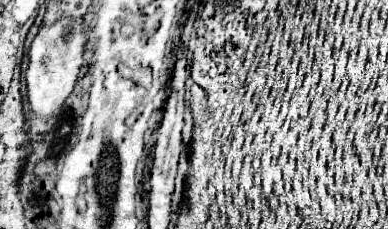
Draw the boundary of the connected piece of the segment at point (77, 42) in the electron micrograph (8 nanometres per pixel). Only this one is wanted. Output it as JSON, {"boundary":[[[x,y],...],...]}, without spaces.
{"boundary":[[[63,19],[51,27],[41,27],[31,49],[29,49],[29,67],[25,73],[27,93],[31,109],[37,117],[47,119],[51,113],[59,111],[75,87],[79,67],[83,65],[83,45],[85,37],[81,33],[81,19],[71,21]]]}

